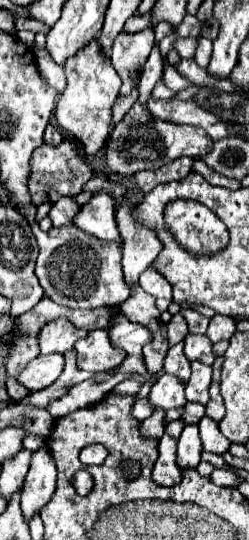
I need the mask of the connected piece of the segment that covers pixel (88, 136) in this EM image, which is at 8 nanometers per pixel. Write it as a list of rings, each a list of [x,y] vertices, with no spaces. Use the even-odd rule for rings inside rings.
[[[91,39],[83,49],[79,49],[73,57],[69,57],[65,61],[63,69],[67,75],[67,87],[61,93],[57,107],[55,107],[57,123],[61,129],[69,131],[75,139],[79,139],[83,143],[87,155],[97,153],[109,137],[111,107],[119,95],[121,77],[109,63],[109,57],[103,55],[97,39]]]

